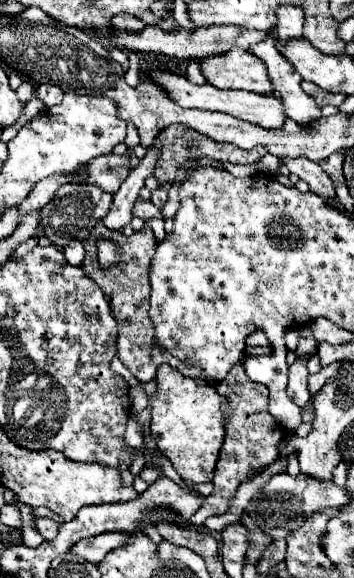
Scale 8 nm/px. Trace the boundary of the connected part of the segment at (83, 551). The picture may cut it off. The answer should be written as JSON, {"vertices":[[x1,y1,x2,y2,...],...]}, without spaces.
{"vertices":[[106,532,106,534,98,534,98,536,92,536,92,538,84,538,80,542,76,542,72,546,72,552,82,556,84,560,88,562,102,562,104,556,108,552,112,552,114,548,120,548,120,546,126,546,128,540,132,540,132,532]]}

